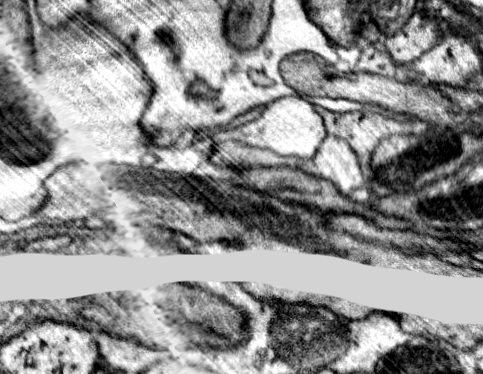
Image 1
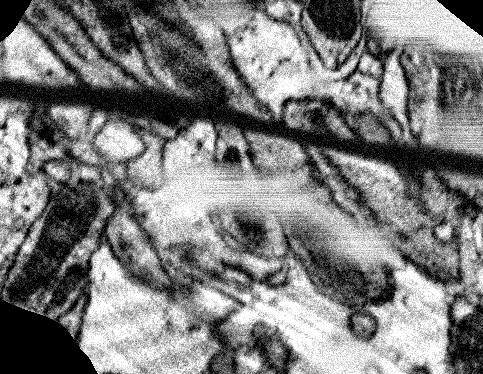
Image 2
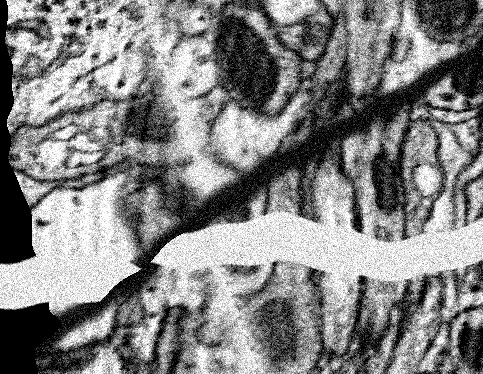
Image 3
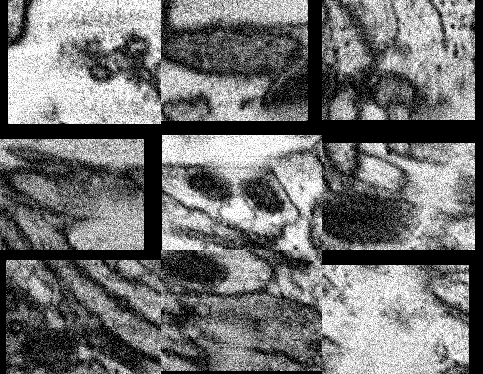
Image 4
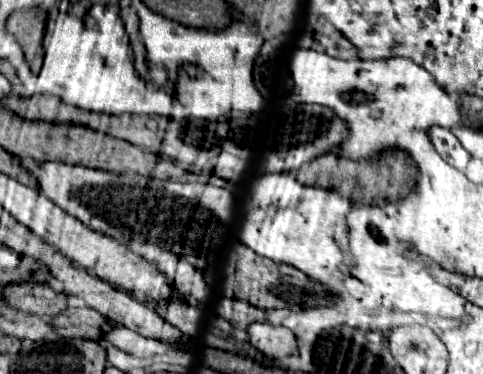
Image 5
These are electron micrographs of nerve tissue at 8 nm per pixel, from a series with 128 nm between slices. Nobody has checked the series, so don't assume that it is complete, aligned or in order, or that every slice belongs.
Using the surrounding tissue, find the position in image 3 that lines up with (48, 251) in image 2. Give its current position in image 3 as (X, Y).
(83, 125)

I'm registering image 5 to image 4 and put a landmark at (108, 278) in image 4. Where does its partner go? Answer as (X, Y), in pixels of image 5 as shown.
(91, 229)

